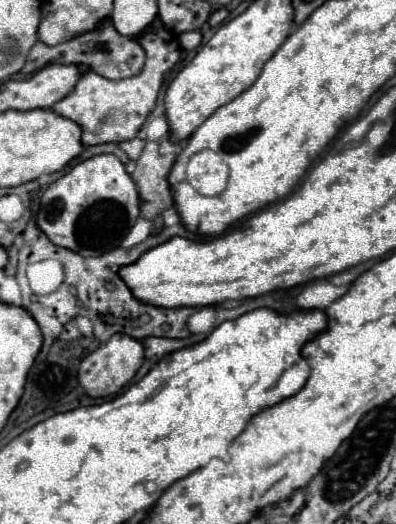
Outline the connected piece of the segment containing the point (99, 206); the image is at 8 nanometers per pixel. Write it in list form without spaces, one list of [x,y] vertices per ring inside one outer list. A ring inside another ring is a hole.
[[[99,154],[73,166],[65,176],[61,176],[43,192],[37,224],[53,244],[73,250],[81,256],[101,256],[103,252],[109,252],[121,244],[123,236],[127,236],[127,232],[133,228],[135,220],[139,218],[139,212],[141,210],[139,210],[137,186],[131,180],[131,176],[125,172],[125,166],[113,154]]]

